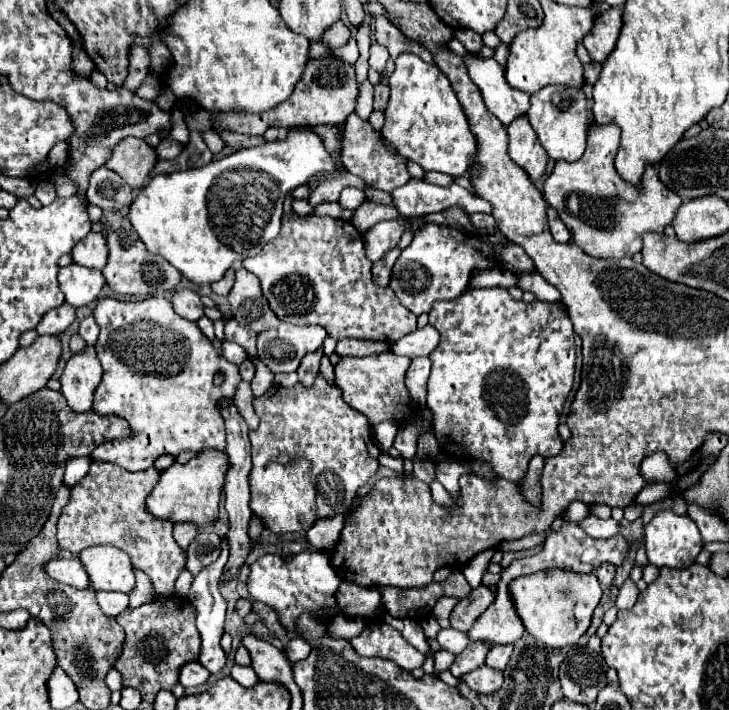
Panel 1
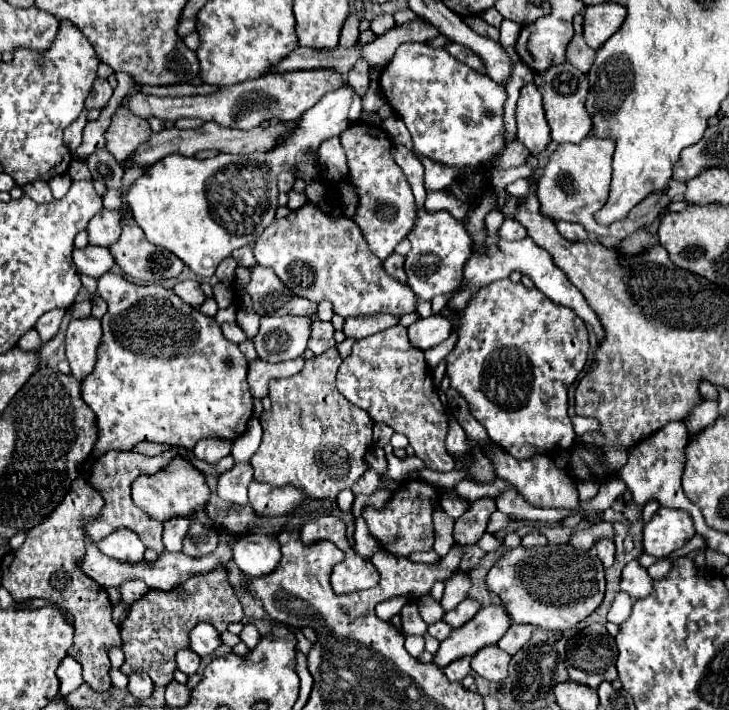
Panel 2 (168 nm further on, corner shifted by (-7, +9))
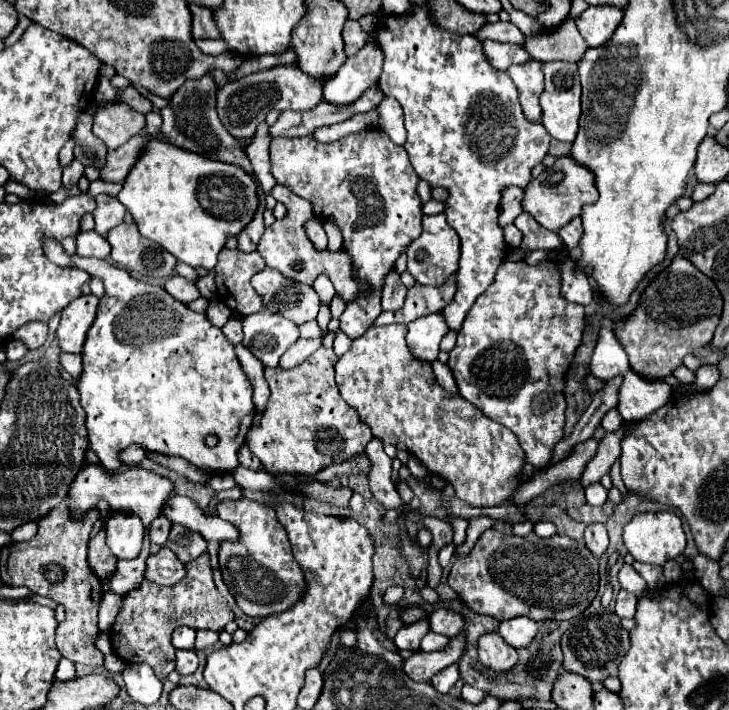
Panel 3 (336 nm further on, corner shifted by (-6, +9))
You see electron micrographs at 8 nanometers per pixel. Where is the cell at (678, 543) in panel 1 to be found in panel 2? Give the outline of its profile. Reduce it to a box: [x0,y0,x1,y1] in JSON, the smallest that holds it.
[642,508,694,558]

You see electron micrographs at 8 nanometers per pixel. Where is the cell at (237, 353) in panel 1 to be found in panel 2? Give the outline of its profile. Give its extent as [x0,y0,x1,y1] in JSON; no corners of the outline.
[222,324,248,344]

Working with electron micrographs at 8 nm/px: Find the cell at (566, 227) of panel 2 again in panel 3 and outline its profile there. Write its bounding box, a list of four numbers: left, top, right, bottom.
[559,218,583,252]

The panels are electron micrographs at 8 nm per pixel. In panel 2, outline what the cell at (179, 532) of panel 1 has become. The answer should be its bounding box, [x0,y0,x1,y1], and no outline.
[164,518,190,552]

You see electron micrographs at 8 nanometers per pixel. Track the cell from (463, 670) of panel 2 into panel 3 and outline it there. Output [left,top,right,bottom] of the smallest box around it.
[431,664,459,694]

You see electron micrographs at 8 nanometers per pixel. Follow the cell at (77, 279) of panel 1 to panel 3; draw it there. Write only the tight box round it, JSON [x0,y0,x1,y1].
[77,230,111,258]

